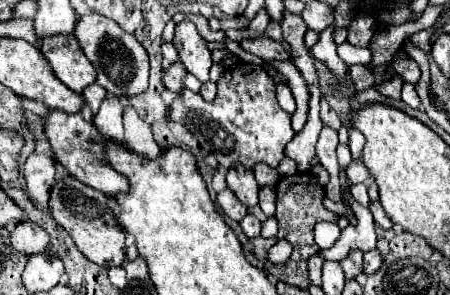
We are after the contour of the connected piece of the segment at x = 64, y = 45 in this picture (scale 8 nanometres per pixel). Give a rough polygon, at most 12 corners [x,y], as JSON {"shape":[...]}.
{"shape":[[73,34],[43,40],[55,76],[75,92],[95,82],[95,68]]}

